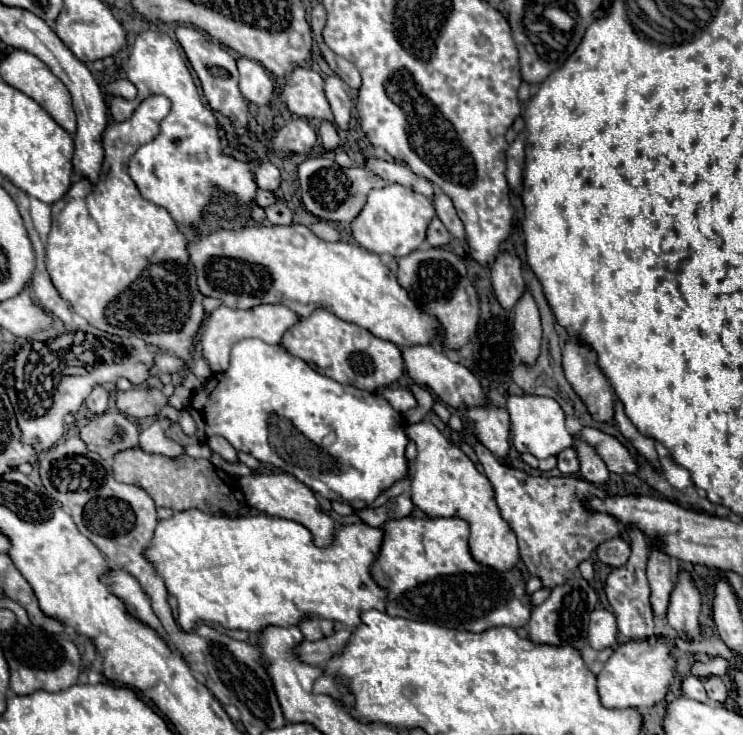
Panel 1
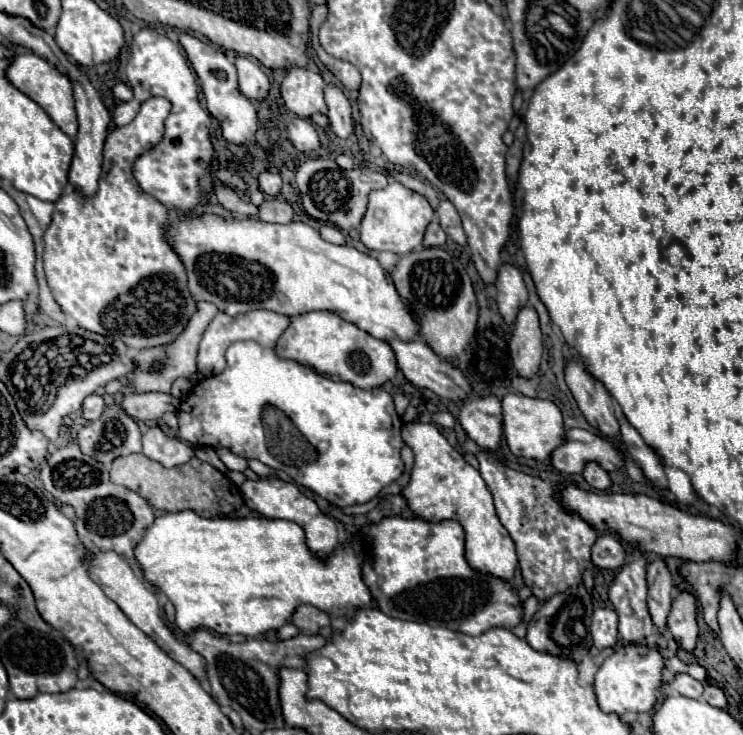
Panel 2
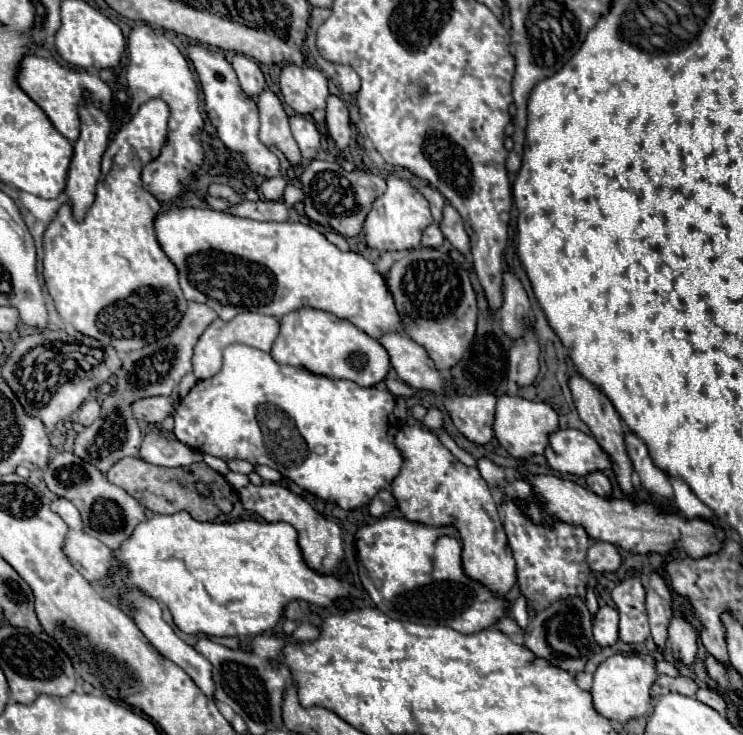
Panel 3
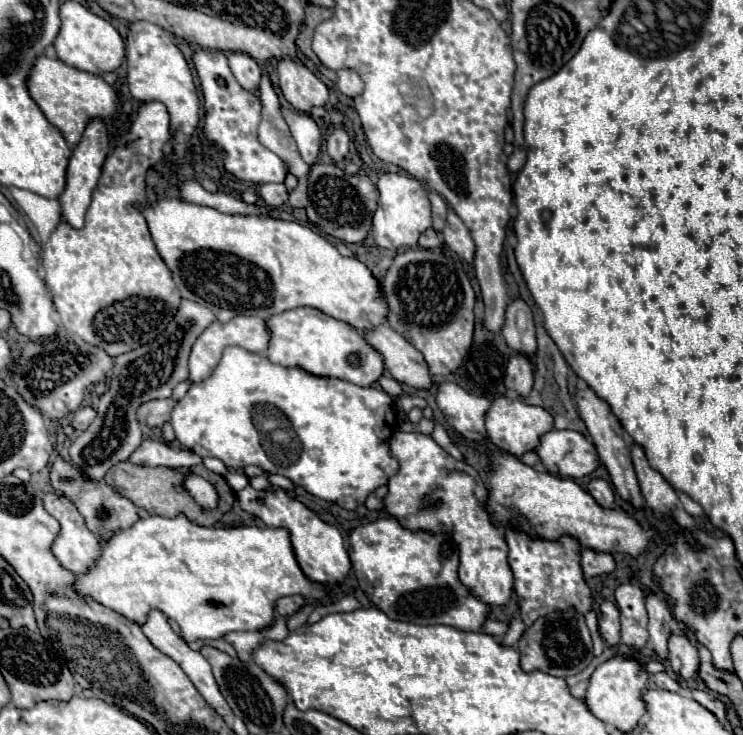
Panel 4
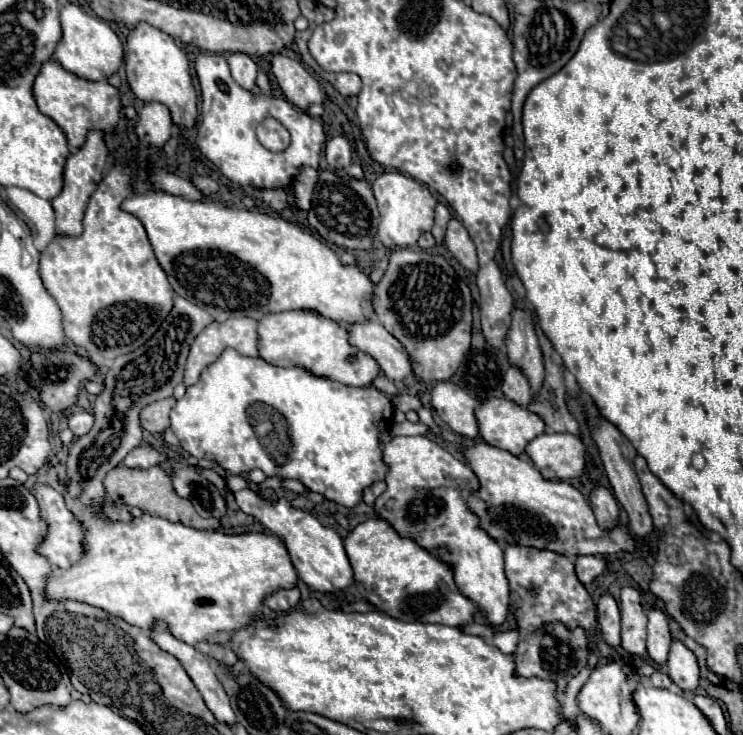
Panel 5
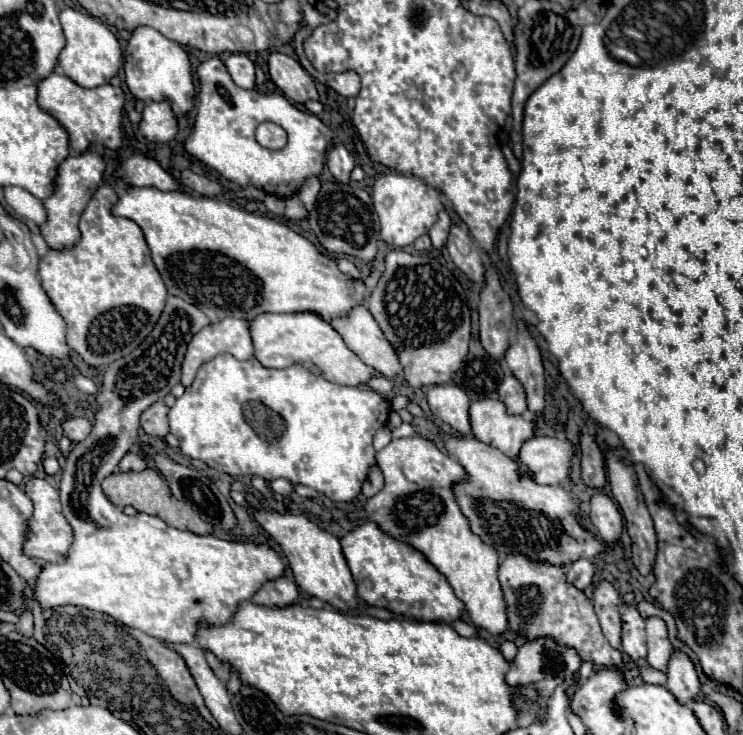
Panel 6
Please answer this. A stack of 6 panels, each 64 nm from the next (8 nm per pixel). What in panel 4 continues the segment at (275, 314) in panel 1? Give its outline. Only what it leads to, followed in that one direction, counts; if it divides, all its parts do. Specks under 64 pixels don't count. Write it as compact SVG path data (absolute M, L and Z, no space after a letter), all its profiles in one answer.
M234 316L228 324L222 324L222 322L216 320L198 336L196 344L192 346L192 354L190 354L190 380L192 382L206 380L214 372L214 368L218 366L220 356L222 356L226 346L240 346L240 348L246 348L250 352L266 354L268 342L270 342L270 328L268 328L266 320L262 320L258 316Z

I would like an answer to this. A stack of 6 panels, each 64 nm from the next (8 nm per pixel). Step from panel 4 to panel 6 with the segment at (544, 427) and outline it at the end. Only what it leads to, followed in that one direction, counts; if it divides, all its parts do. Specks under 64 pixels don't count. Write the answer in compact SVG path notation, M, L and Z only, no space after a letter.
M478 400L470 406L472 434L484 444L490 444L506 456L518 458L520 446L538 430L534 420L508 414L500 400Z

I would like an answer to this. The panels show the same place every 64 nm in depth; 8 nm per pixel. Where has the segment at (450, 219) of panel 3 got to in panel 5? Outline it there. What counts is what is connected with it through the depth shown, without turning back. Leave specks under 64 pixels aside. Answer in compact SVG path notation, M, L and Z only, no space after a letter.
M452 218L448 222L446 228L446 236L444 236L444 244L448 246L448 250L460 260L460 264L472 272L478 270L478 260L476 260L476 246L472 242L472 238L468 236L466 228L462 226L460 220Z

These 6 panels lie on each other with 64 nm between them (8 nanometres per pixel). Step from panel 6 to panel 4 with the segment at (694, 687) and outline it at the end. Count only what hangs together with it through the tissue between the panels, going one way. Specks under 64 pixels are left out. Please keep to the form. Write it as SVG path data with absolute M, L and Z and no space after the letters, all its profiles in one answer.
M686 632L672 634L668 640L668 650L672 670L684 678L694 678L698 672L698 650L690 642L690 636Z

